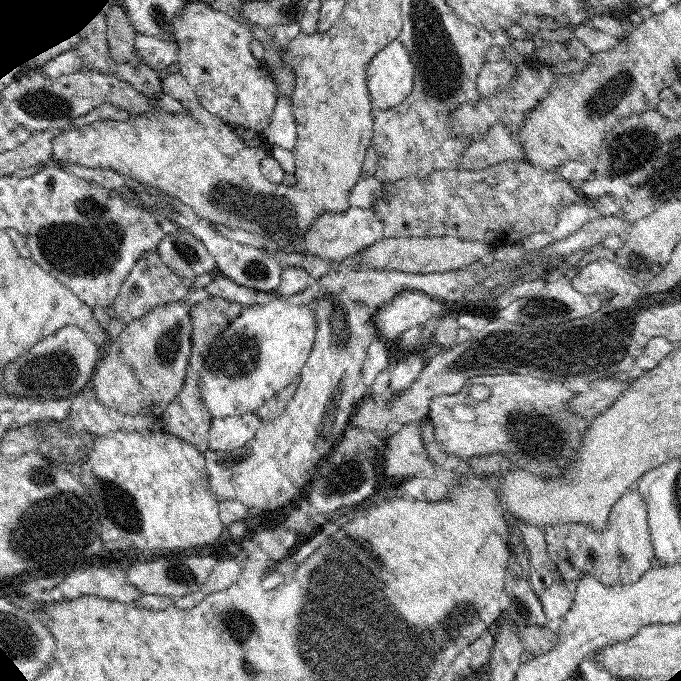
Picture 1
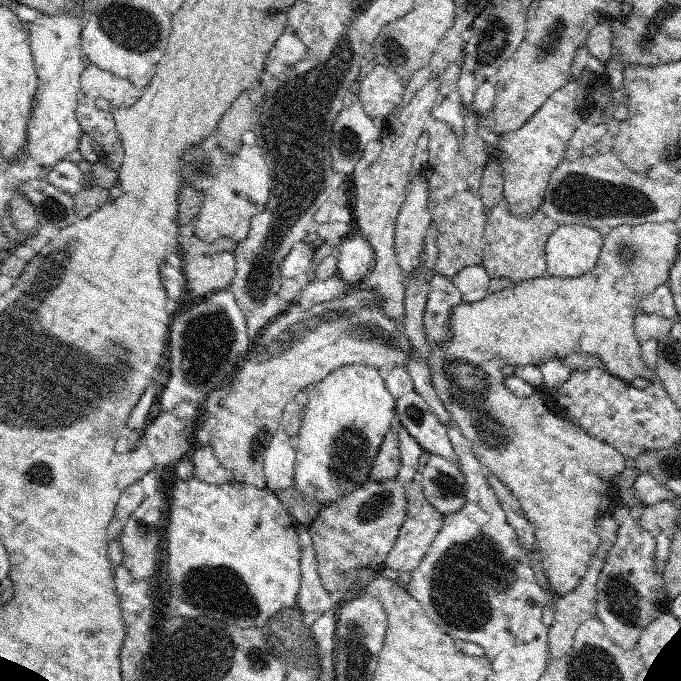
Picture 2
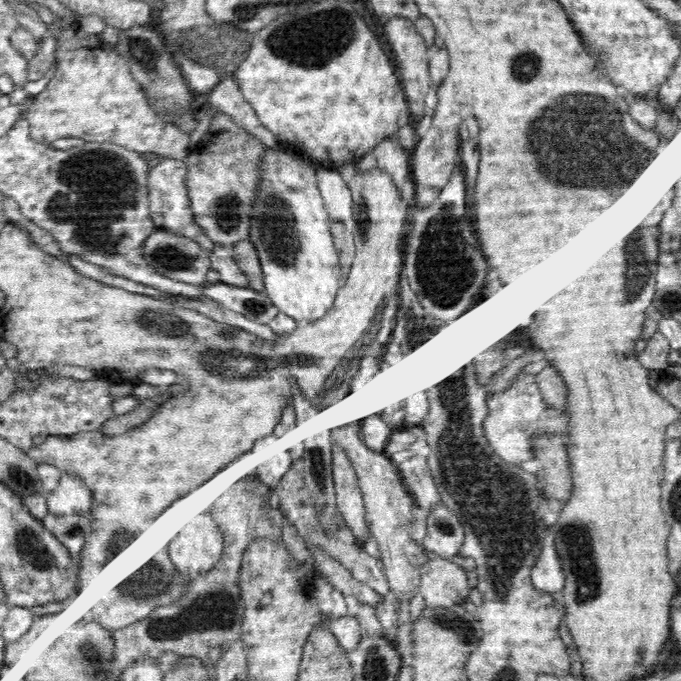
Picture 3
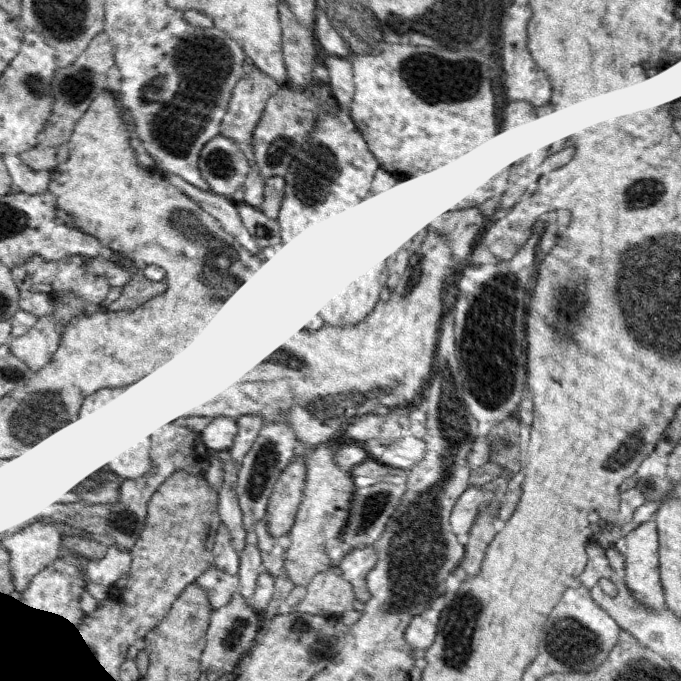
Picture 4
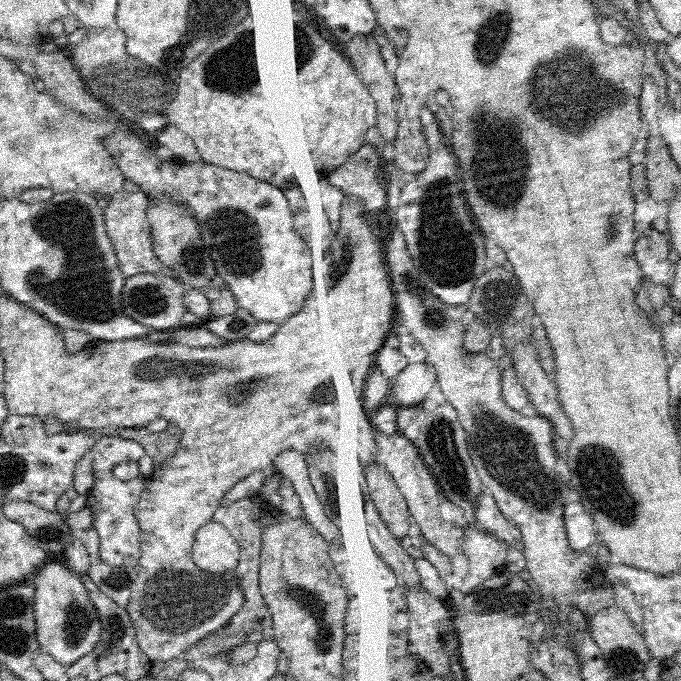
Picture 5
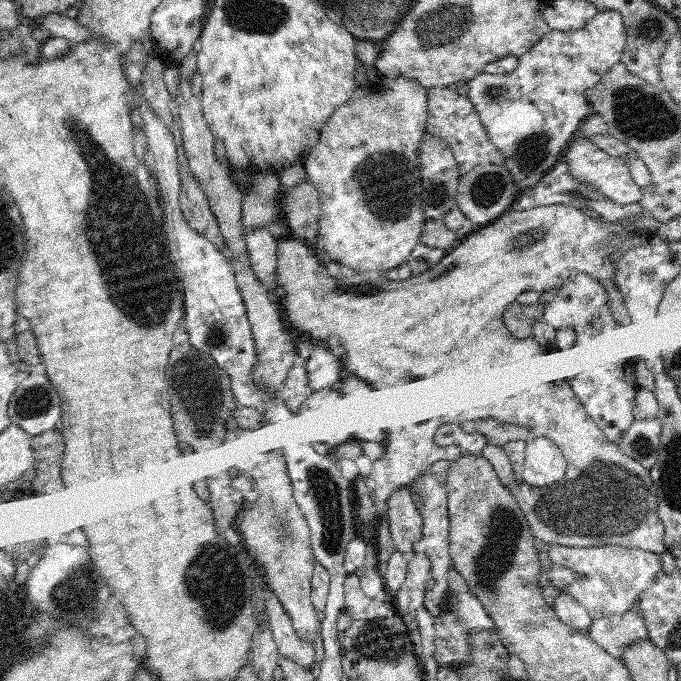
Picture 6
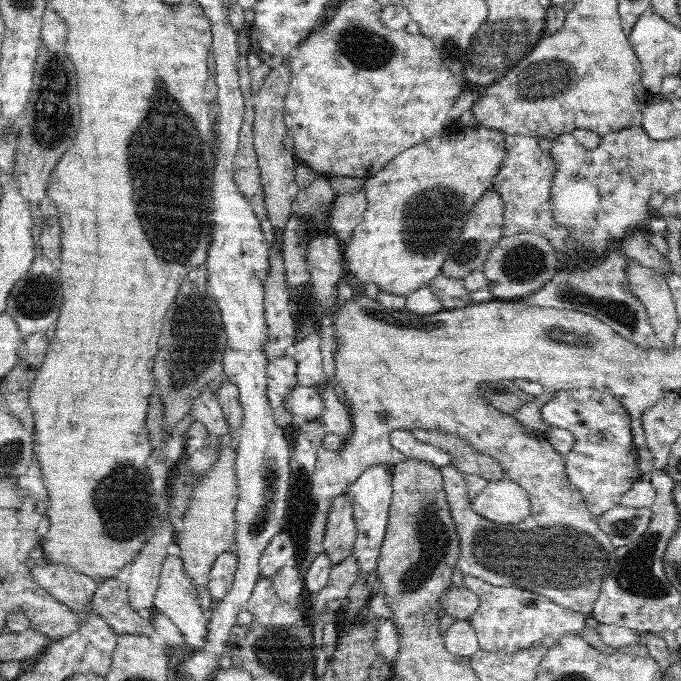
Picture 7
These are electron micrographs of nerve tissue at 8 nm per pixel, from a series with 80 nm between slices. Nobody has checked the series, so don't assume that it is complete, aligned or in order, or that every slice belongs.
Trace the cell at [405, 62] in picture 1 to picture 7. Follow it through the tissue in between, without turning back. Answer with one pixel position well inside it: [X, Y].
[502, 503]

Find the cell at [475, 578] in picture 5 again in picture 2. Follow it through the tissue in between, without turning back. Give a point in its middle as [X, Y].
[379, 93]

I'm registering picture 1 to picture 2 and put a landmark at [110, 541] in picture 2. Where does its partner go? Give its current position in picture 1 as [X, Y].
[176, 605]

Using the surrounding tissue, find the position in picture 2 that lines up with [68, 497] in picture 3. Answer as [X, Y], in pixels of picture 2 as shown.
[646, 330]

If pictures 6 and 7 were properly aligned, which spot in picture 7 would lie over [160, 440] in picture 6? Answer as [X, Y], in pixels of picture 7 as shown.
[133, 384]

